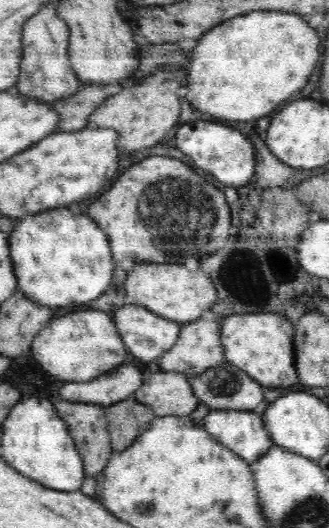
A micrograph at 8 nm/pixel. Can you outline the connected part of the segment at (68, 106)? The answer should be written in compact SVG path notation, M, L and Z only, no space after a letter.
M82 85L74 94L54 101L52 109L61 119L55 132L77 131L86 127L90 116L109 97L110 92L102 85Z

